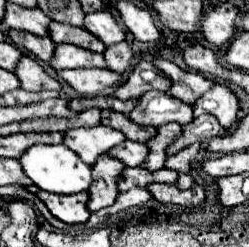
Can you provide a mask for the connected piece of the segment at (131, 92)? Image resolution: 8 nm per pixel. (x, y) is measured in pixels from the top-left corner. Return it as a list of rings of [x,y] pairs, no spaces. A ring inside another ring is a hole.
[[[142,60],[130,72],[128,80],[122,82],[122,86],[114,92],[114,96],[122,98],[122,100],[130,100],[130,98],[138,100],[144,92],[148,92],[148,90],[168,90],[170,84],[172,82],[152,62]]]

